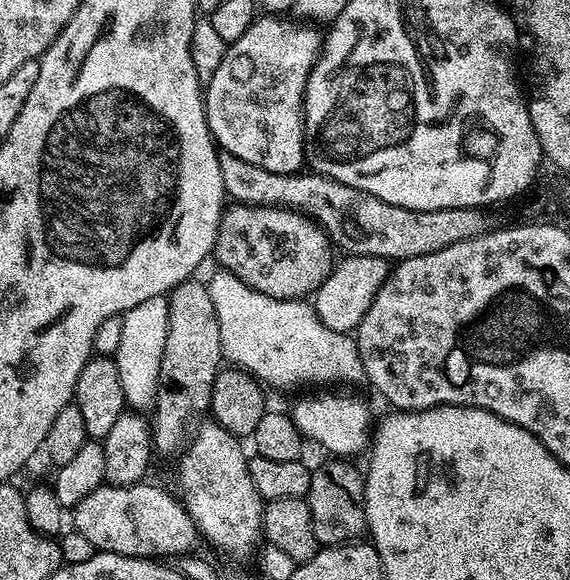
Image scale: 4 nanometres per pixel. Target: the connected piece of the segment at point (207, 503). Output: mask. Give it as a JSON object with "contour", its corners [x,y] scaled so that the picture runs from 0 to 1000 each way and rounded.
{"contour":[[[353,729],[342,740],[333,764],[321,774],[319,784],[314,788],[314,793],[318,791],[316,841],[323,847],[319,867],[325,879],[333,886],[337,898],[344,903],[346,919],[356,929],[360,924],[379,945],[395,945],[400,952],[421,952],[433,938],[446,936],[444,940],[447,940],[458,929],[456,902],[463,891],[465,864],[458,862],[435,816],[437,788],[428,786],[428,772],[421,767],[426,764],[416,753],[402,748],[388,731],[363,729]]]}

